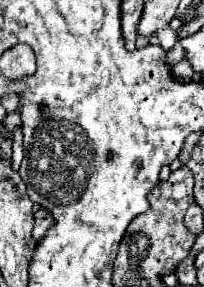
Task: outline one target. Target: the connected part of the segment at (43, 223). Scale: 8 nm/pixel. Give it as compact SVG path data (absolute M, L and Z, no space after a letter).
M39 209L39 211L35 213L35 227L33 227L31 237L33 237L35 241L39 241L39 239L45 235L45 231L51 227L51 223L53 223L51 213L45 211L45 209Z

